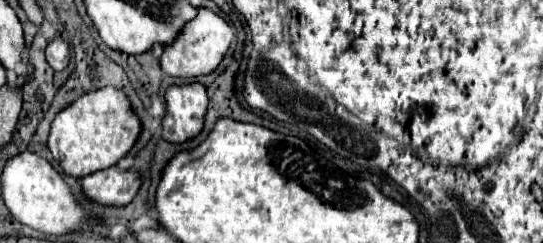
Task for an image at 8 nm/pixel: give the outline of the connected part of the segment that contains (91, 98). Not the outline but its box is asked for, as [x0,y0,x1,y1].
[49,86,141,178]

